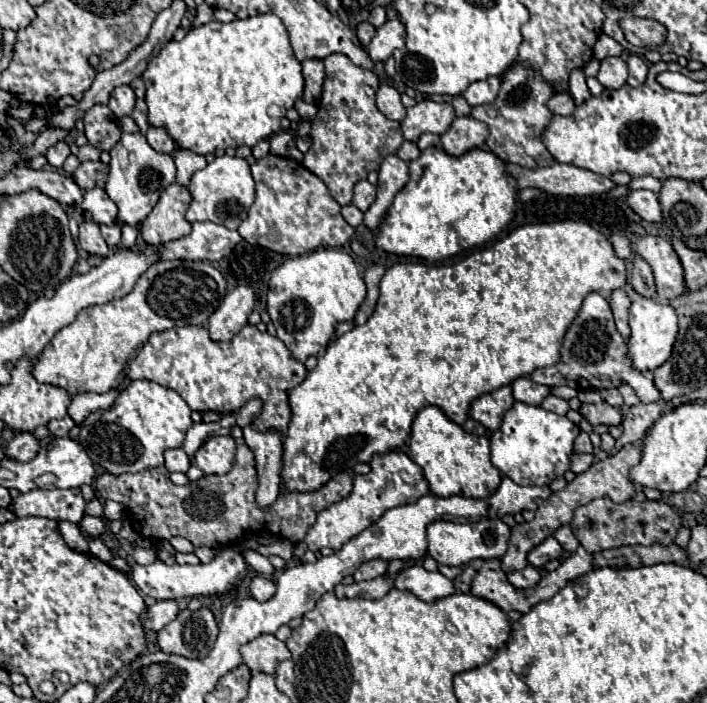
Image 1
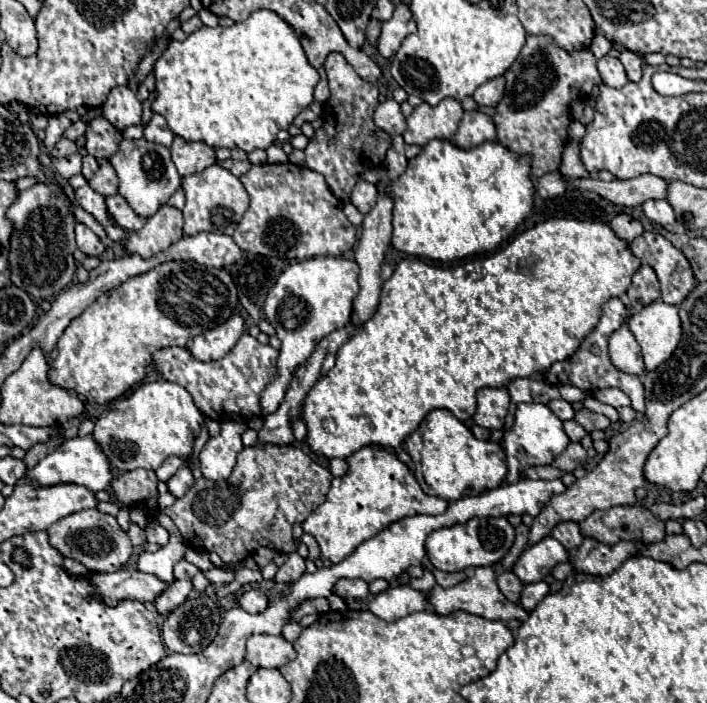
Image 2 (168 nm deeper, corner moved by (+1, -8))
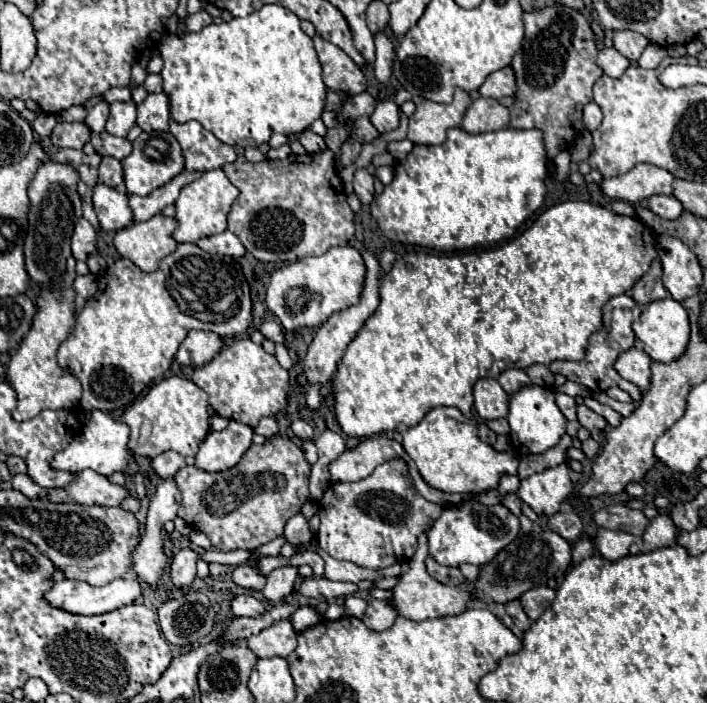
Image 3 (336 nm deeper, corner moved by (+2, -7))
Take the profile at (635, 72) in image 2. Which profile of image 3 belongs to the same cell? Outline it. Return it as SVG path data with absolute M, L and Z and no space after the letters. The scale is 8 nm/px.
M622 29L622 31L614 31L614 47L630 59L630 63L636 63L636 59L640 57L640 53L644 51L644 47L648 45L648 39L640 33Z

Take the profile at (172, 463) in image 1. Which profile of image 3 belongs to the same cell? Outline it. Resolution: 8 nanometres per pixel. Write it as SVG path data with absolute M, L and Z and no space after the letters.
M164 451L164 453L160 453L158 457L152 459L152 471L162 479L174 477L184 465L186 465L184 457L176 451Z

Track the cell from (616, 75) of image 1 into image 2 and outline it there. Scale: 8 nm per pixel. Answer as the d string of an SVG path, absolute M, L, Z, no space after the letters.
M613 56L601 58L597 62L597 68L599 68L599 74L601 74L603 84L607 84L611 88L621 88L621 86L625 86L629 82L623 64L617 58L613 58Z

